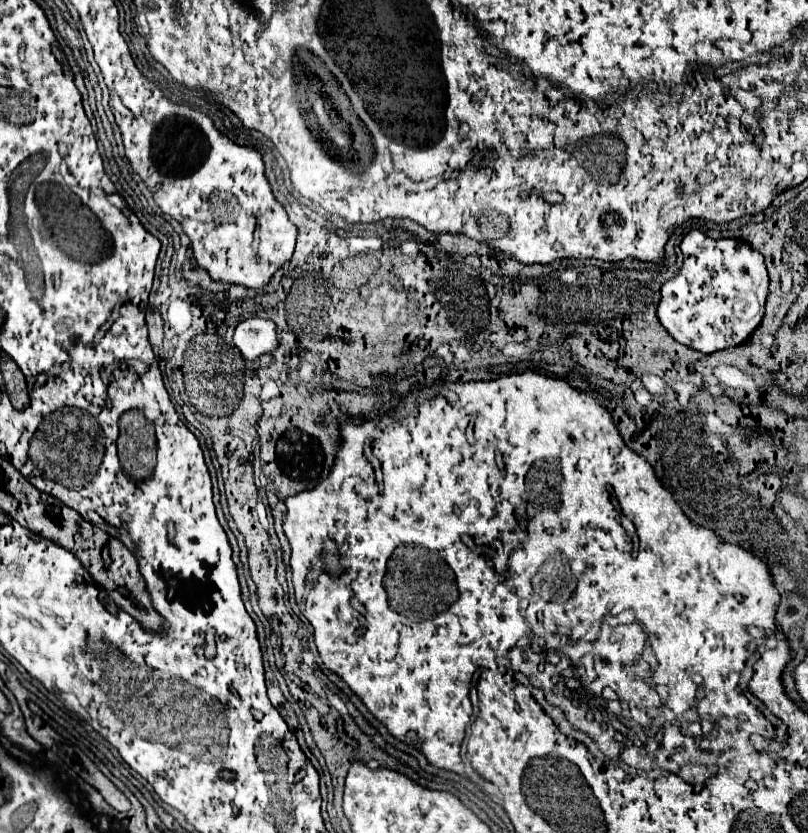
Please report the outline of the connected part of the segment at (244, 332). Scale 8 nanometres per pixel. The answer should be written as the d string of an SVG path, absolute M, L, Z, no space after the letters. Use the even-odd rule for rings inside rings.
M260 317L242 321L234 331L234 345L240 349L242 357L244 353L246 355L256 353L254 357L244 357L244 359L258 359L262 353L272 353L278 347L276 325Z

